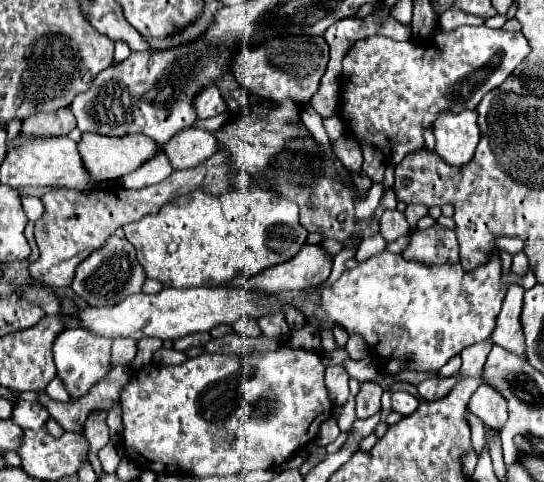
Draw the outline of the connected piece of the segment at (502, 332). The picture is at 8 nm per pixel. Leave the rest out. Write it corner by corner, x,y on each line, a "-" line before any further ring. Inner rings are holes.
512,284
506,292
504,306
500,310
496,330
492,334
494,344
506,348
508,352
514,352
516,356
524,356
524,330
520,324
520,312
524,306
524,288
520,284

